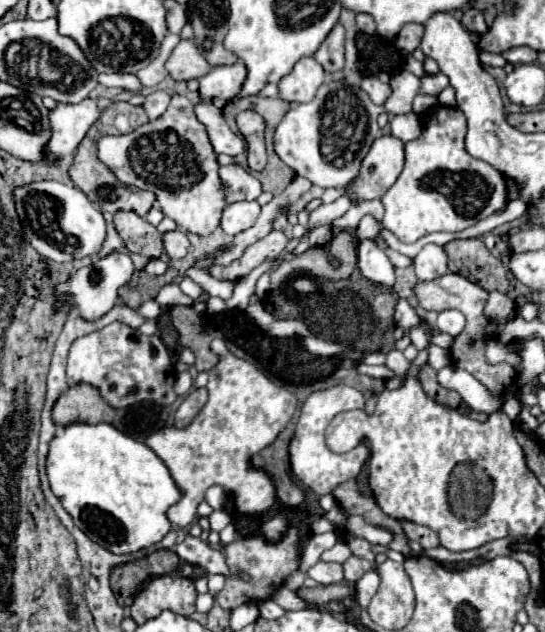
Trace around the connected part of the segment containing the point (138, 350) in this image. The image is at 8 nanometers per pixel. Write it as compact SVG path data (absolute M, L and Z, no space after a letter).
M111 322L103 330L97 330L87 336L77 338L69 350L67 378L71 384L87 382L87 384L95 386L111 408L125 408L125 406L131 406L131 404L137 404L143 400L151 400L155 404L167 406L167 404L173 404L177 398L177 394L173 390L175 368L171 364L171 356L169 356L165 344L161 342L161 338L159 336L145 336L139 330L133 330L131 326L127 326L123 322Z

